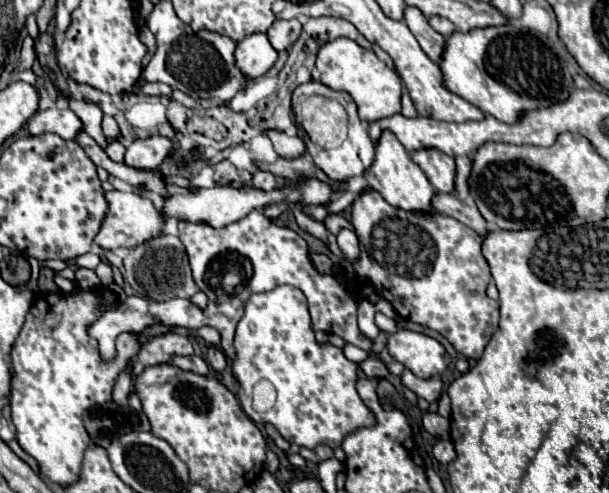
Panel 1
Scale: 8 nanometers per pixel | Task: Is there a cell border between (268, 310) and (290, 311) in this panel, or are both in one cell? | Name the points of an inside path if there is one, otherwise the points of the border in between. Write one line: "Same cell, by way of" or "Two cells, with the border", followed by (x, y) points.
Same cell, by way of (279, 311)

